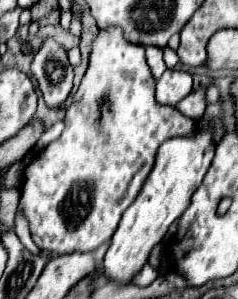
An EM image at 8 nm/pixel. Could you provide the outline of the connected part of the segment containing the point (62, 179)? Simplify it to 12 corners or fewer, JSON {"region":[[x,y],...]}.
{"region":[[96,33],[60,139],[24,169],[40,249],[108,243],[158,147],[142,45]]}

